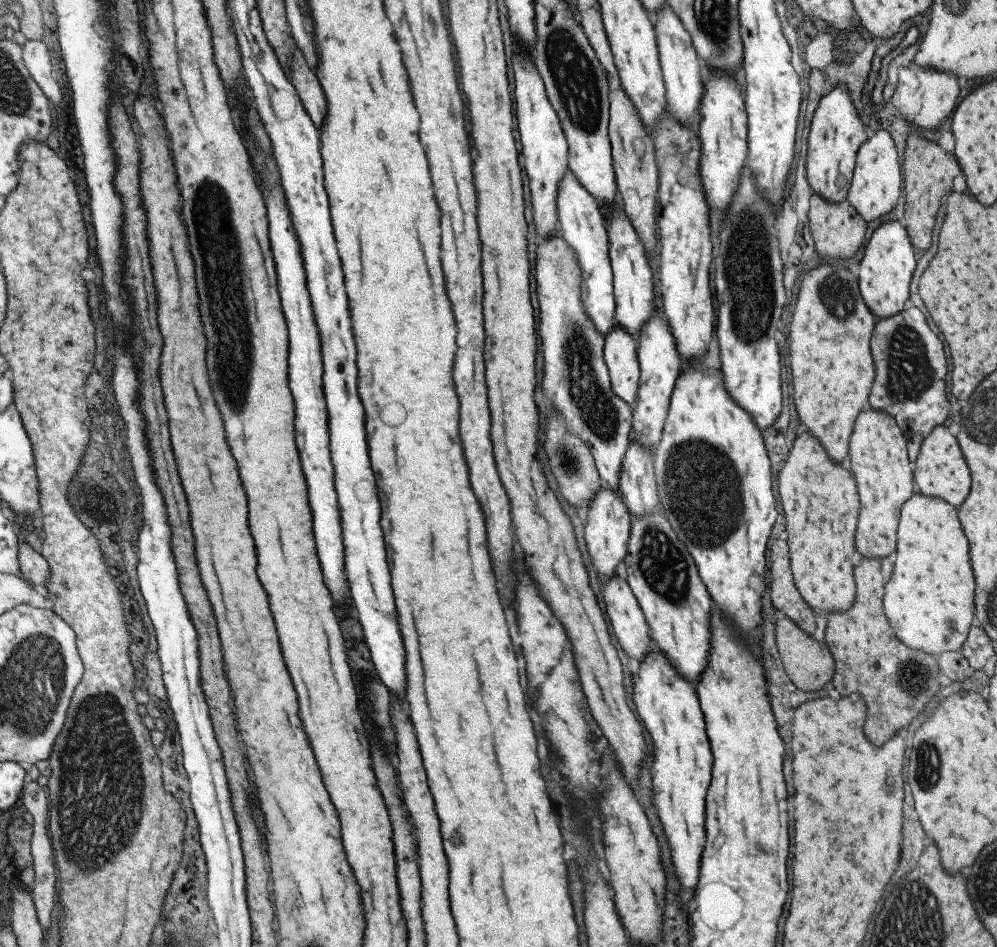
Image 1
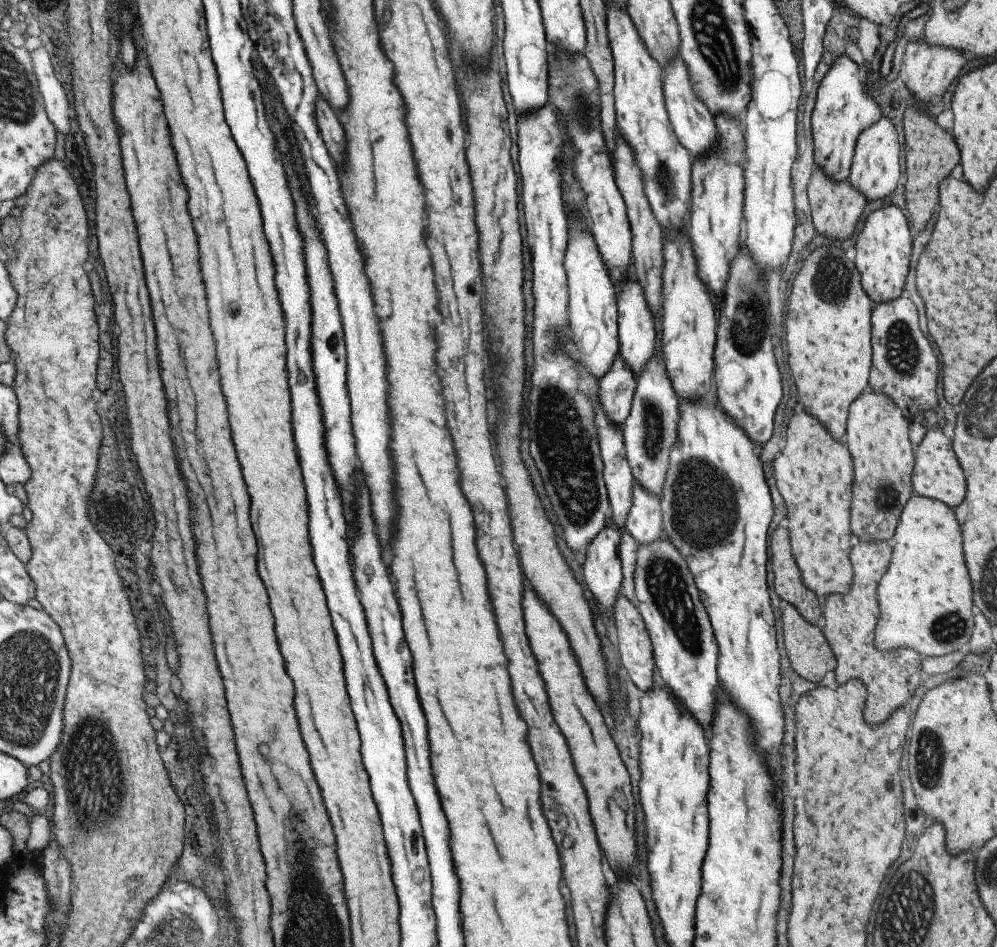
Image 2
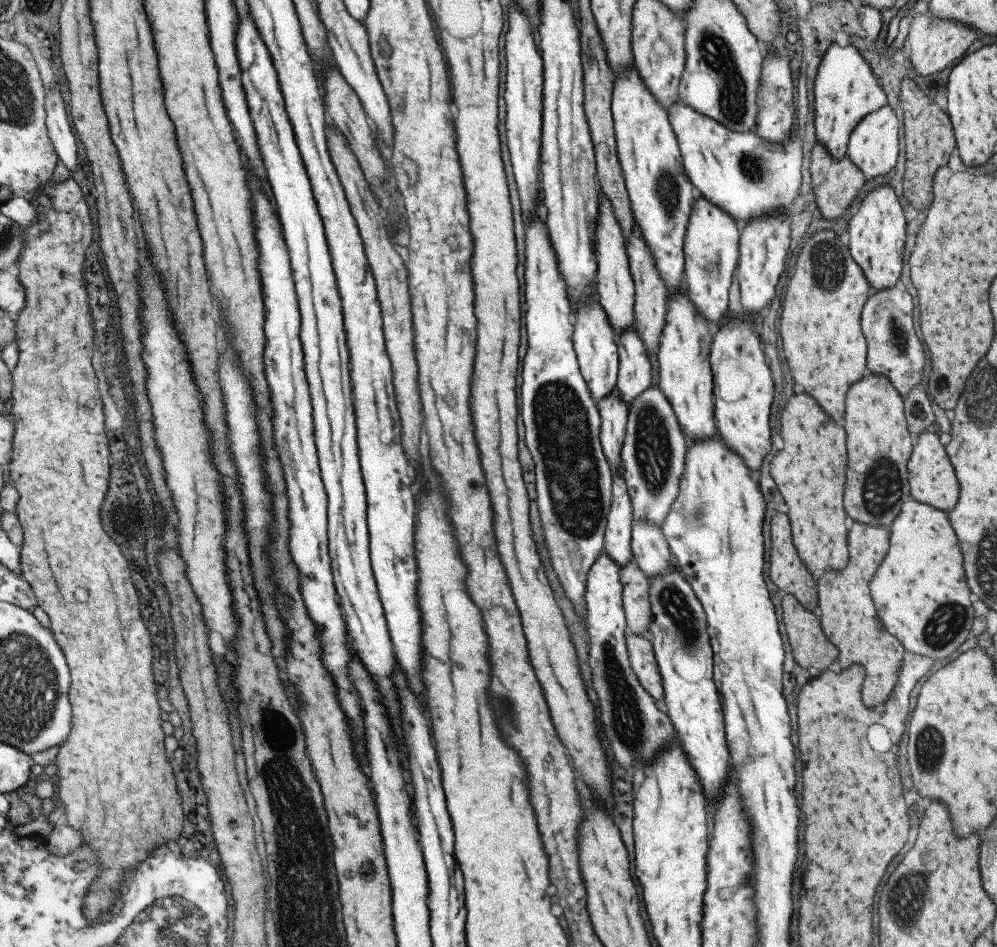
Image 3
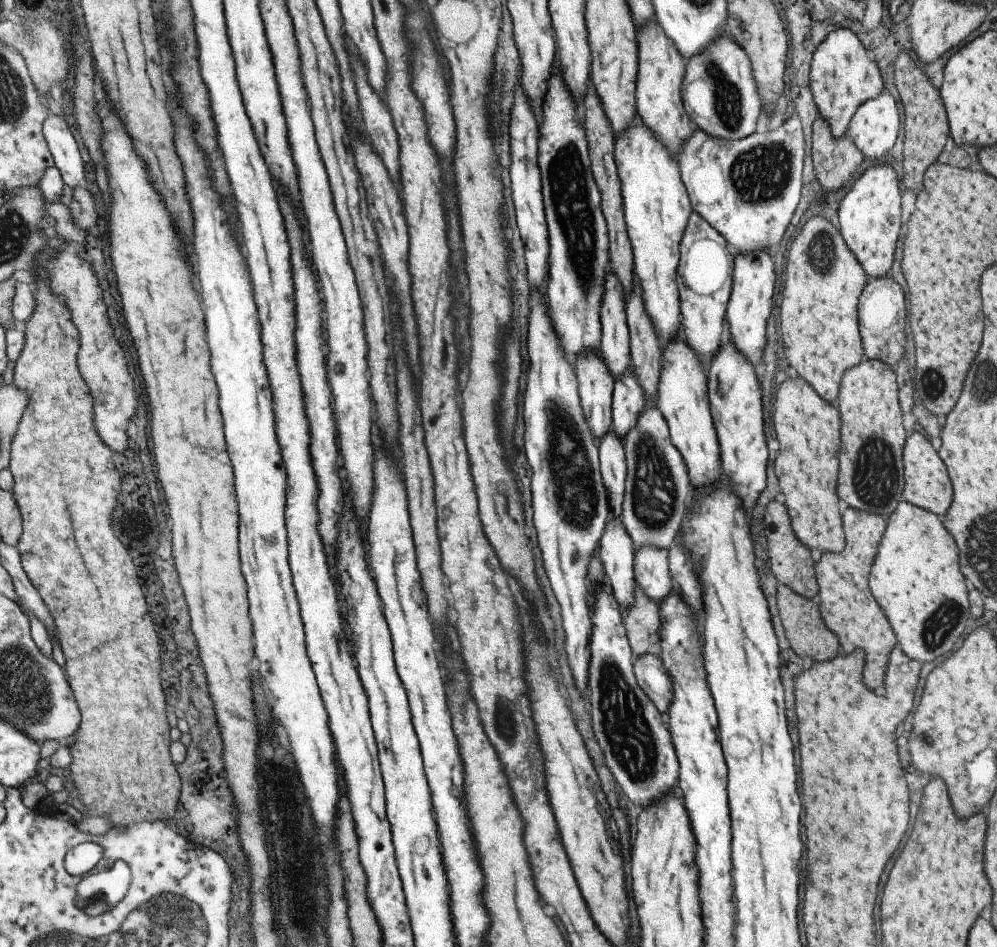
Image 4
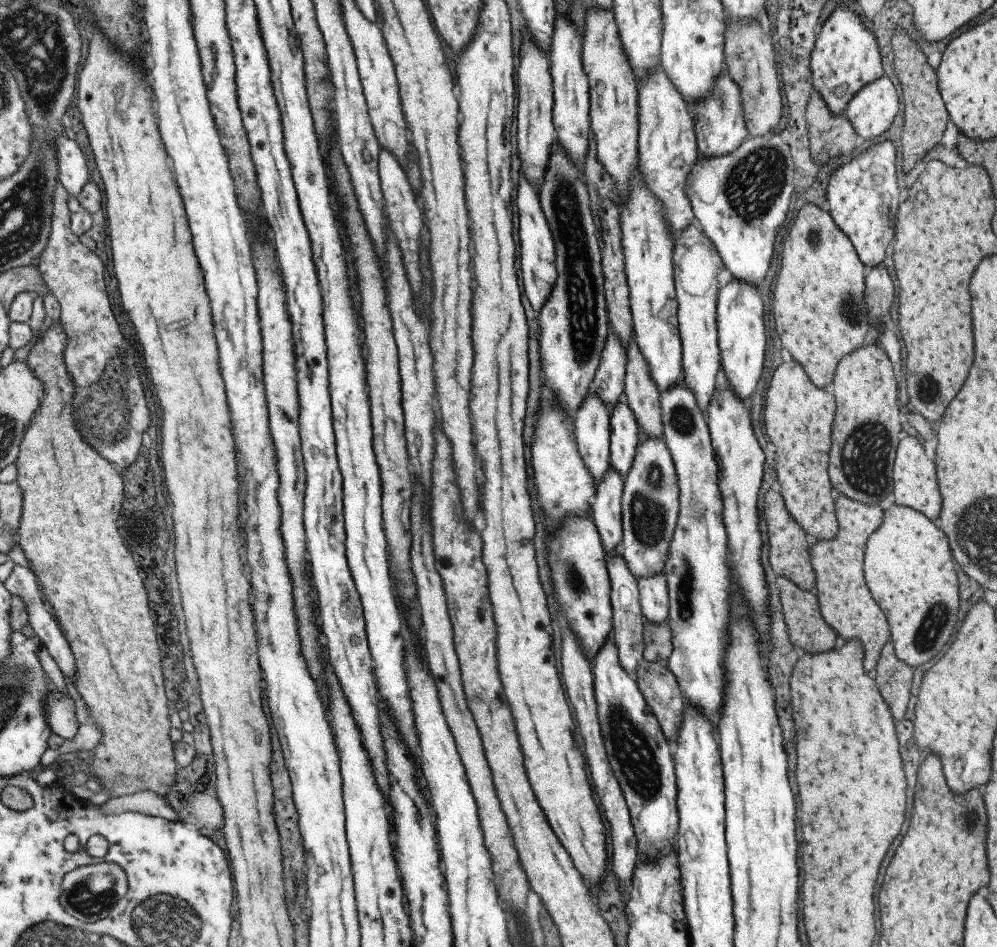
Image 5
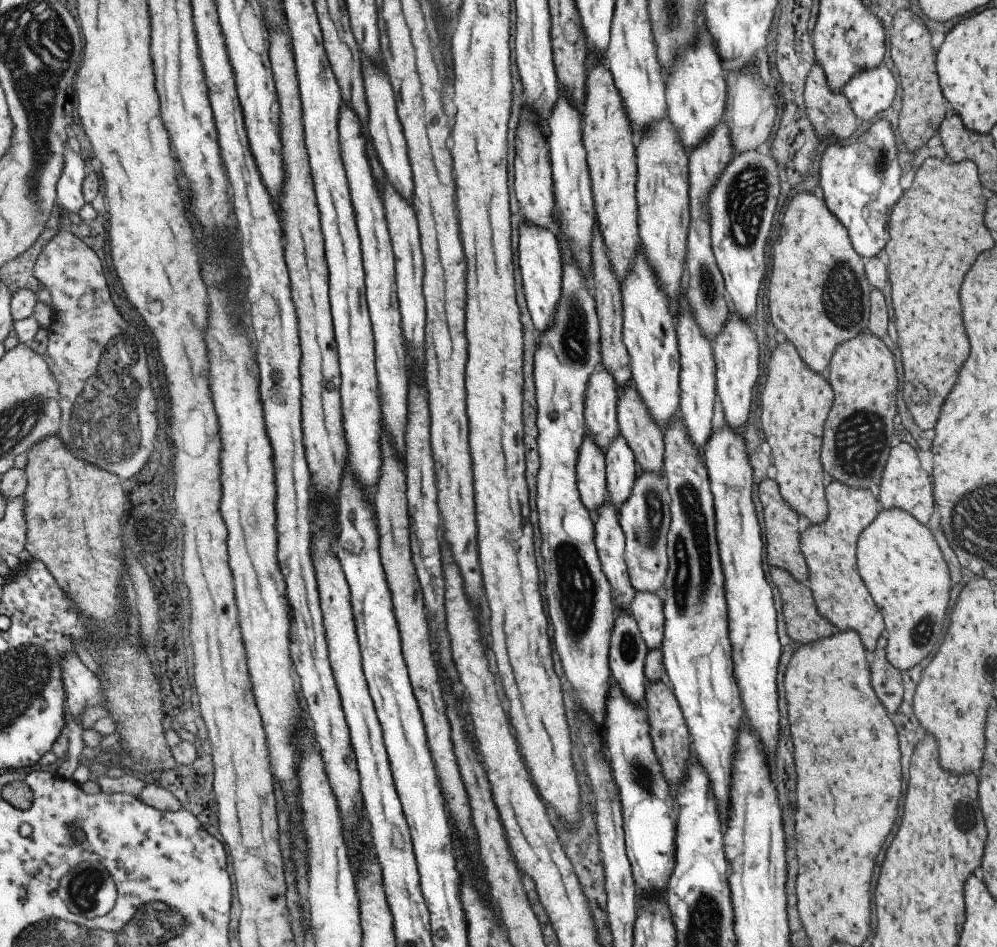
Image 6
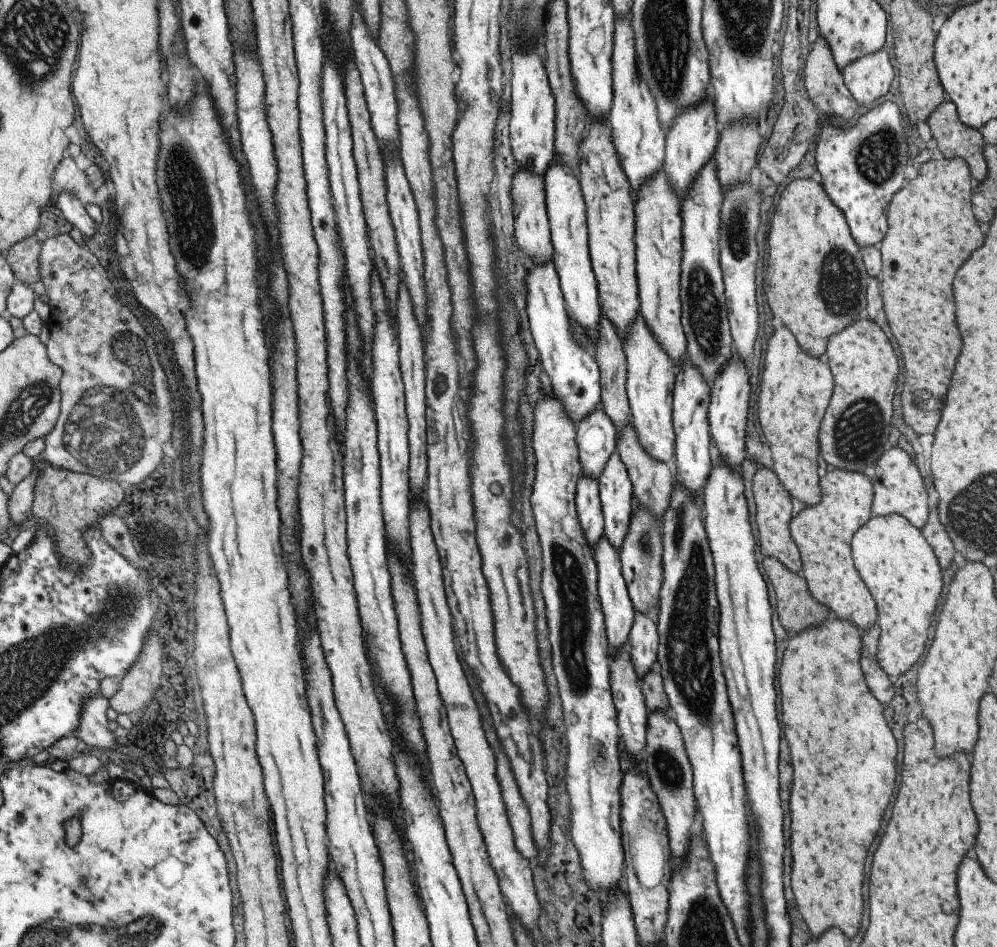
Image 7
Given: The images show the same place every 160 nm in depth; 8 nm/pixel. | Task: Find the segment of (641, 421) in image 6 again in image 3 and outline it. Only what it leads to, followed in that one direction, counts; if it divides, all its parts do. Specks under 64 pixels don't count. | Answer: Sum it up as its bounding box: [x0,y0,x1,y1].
[625,225,668,356]

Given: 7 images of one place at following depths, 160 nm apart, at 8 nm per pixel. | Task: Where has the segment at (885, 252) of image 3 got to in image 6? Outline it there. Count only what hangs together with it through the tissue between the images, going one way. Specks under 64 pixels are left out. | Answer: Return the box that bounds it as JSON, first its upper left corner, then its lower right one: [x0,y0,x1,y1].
[819,120,902,258]

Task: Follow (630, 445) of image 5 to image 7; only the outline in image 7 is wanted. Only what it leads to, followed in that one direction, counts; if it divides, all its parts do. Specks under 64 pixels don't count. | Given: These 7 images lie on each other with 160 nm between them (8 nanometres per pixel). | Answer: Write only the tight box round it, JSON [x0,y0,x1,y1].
[598,450,633,550]

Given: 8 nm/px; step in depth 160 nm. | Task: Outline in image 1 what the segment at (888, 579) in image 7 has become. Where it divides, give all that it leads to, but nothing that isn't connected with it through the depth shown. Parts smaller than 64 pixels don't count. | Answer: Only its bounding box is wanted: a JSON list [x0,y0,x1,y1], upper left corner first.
[882,493,973,656]

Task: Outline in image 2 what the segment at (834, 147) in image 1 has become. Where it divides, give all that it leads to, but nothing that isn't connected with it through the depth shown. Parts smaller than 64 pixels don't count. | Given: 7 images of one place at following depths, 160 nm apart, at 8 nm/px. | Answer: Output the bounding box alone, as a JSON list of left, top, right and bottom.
[810,55,881,183]

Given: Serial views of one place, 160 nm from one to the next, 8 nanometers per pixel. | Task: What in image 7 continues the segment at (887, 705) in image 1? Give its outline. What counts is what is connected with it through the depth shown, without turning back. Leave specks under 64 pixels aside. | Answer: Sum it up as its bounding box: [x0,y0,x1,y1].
[789,469,876,632]

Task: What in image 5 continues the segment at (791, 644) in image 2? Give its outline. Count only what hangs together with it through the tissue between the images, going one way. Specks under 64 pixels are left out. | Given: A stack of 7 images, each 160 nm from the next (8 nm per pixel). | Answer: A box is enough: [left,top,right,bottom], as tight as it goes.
[775,577,836,653]

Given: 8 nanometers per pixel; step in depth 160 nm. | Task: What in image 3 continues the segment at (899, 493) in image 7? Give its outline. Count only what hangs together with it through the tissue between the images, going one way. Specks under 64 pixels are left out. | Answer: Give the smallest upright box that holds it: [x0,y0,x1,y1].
[906,431,959,513]

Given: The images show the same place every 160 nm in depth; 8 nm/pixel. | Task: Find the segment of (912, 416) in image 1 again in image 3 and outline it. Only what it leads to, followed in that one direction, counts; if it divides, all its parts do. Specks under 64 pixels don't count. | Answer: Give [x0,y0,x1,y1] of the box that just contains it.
[861,286,925,400]

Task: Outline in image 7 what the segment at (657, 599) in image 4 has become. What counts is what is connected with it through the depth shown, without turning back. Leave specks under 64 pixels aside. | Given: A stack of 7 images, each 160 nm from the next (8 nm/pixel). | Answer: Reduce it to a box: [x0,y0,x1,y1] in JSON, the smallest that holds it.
[628,611,658,680]

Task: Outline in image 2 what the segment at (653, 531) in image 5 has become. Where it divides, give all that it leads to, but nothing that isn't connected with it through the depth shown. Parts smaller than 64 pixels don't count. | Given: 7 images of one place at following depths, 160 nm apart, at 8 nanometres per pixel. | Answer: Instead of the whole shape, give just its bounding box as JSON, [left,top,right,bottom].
[622,357,679,499]

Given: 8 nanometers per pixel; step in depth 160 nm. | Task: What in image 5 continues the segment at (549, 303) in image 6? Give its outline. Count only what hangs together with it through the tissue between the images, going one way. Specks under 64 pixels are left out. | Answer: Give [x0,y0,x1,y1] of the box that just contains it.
[515,170,557,310]

